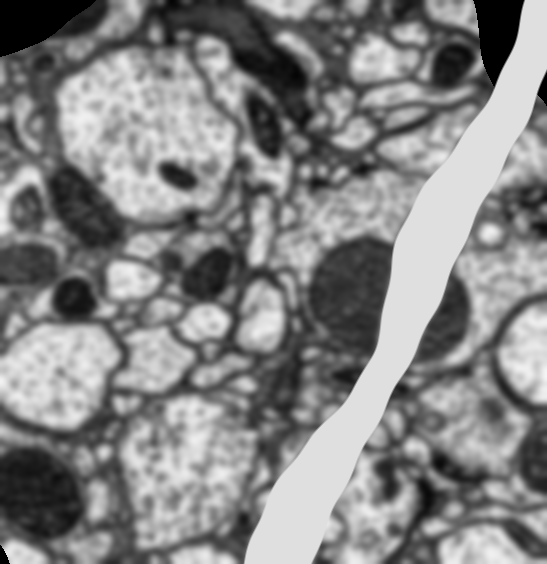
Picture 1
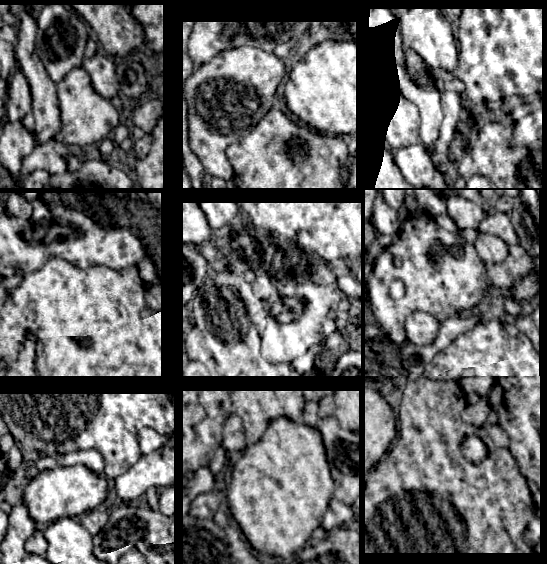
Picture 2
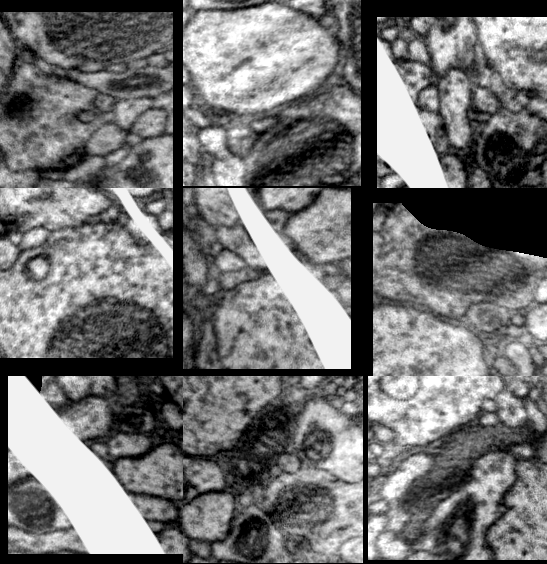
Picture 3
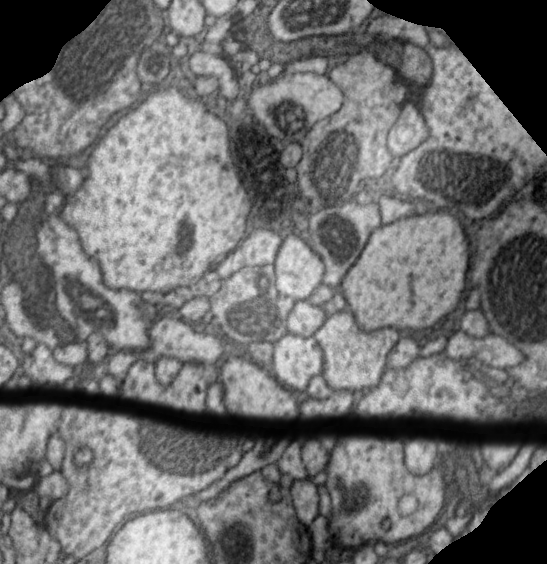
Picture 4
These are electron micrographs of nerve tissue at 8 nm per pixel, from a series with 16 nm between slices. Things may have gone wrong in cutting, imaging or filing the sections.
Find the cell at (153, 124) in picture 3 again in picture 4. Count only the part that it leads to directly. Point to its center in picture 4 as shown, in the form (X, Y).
(314, 457)

